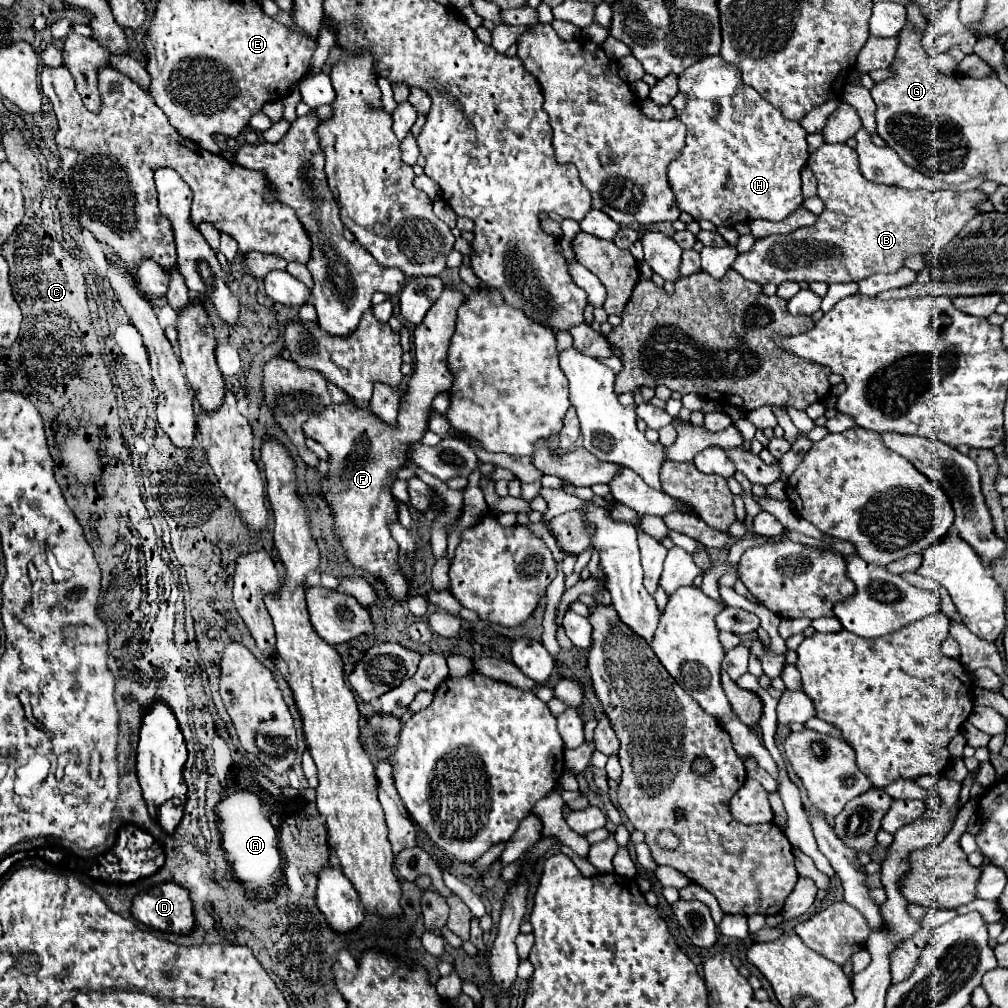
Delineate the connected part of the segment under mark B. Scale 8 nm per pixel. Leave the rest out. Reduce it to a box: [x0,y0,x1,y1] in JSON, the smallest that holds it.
[732,144,988,284]

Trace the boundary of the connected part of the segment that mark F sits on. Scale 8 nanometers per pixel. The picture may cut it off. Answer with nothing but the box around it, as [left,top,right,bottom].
[302,288,466,598]

